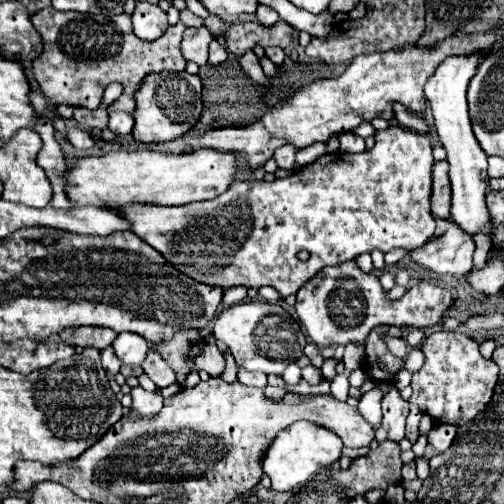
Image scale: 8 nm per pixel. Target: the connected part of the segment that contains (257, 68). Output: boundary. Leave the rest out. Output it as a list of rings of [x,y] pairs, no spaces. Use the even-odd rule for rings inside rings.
[[[247,52],[243,58],[239,58],[239,64],[241,64],[241,68],[243,68],[243,72],[251,78],[251,80],[255,80],[257,84],[261,84],[261,86],[265,86],[265,88],[271,88],[273,84],[271,84],[271,80],[265,76],[265,72],[261,70],[261,64],[259,64],[259,58],[255,56],[255,52]]]

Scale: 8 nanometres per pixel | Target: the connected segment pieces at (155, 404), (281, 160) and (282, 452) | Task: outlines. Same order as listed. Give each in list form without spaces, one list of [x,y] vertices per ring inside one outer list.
[[[141,386],[133,388],[131,396],[133,396],[133,406],[131,408],[143,418],[151,418],[163,408],[163,396],[155,394],[155,392],[147,392]]]
[[[285,144],[285,146],[277,148],[275,150],[275,160],[277,160],[279,168],[293,168],[293,164],[295,164],[295,152],[297,150],[291,144]]]
[[[295,422],[275,436],[273,444],[267,450],[263,470],[271,478],[271,486],[275,490],[287,492],[307,484],[321,468],[329,468],[333,462],[337,462],[341,450],[343,450],[341,438],[335,432],[319,428],[313,422]]]

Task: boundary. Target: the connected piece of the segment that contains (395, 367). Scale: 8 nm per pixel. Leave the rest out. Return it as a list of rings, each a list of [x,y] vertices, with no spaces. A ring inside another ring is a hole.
[[[375,328],[365,342],[363,368],[373,380],[393,380],[403,366],[403,360],[387,348],[385,336],[401,336],[401,332],[397,332],[397,328]]]

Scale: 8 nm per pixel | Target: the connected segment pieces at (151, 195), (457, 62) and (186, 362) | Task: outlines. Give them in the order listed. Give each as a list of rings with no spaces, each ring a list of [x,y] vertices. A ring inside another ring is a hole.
[[[199,148],[193,152],[109,152],[105,156],[85,156],[69,168],[67,196],[79,206],[91,204],[127,204],[147,202],[177,206],[197,200],[213,200],[223,194],[237,174],[237,158],[233,152]]]
[[[467,54],[467,56],[449,56],[445,58],[435,74],[429,78],[425,84],[425,98],[429,102],[435,128],[439,134],[439,140],[447,152],[447,162],[449,162],[449,178],[451,178],[451,188],[453,188],[453,204],[451,204],[451,218],[465,228],[465,232],[475,234],[477,230],[491,232],[489,226],[489,212],[485,206],[485,190],[487,190],[487,154],[479,146],[473,128],[471,128],[471,118],[469,118],[469,108],[467,108],[467,86],[471,78],[477,72],[479,62],[483,56],[479,54]]]
[[[185,330],[173,336],[173,340],[165,344],[157,344],[155,350],[161,352],[161,356],[171,364],[171,368],[177,372],[177,384],[183,386],[185,374],[193,368],[193,358],[201,352],[205,340],[197,334],[197,330]]]

